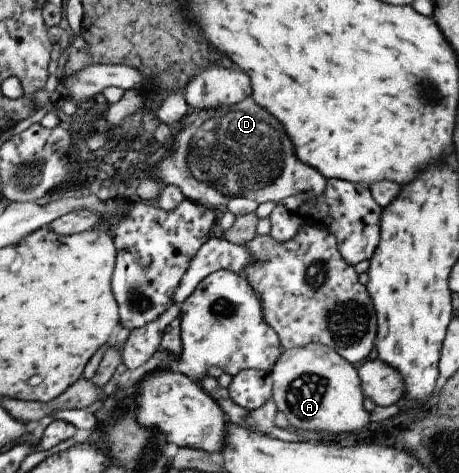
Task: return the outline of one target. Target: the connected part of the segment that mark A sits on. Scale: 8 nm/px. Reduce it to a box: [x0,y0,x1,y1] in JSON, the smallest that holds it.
[270,343,371,434]

